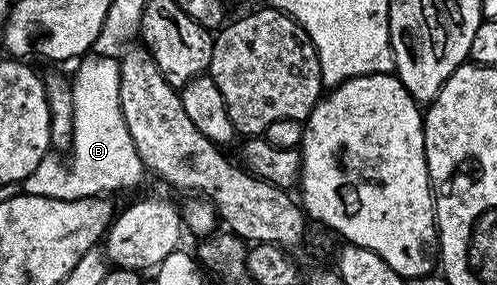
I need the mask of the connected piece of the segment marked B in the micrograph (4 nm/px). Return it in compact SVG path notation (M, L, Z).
M71 78L73 88L73 144L69 151L71 166L58 162L55 156L48 156L29 172L29 176L21 184L22 193L33 196L45 196L57 200L77 200L78 198L98 198L114 195L114 190L123 190L127 186L127 176L139 176L145 167L133 140L129 136L129 128L125 124L125 116L121 112L121 96L118 85L114 81L106 82L103 78Z

